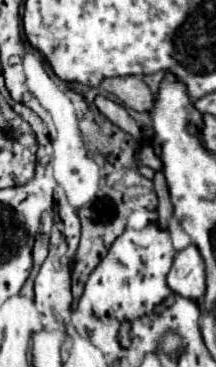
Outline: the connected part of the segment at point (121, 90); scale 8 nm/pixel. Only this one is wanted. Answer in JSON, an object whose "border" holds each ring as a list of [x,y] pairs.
{"border":[[[116,76],[106,78],[100,84],[106,92],[120,98],[120,102],[136,112],[150,112],[154,108],[154,94],[148,84],[138,76]]]}

